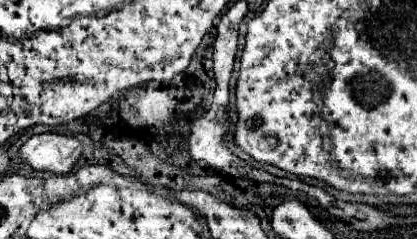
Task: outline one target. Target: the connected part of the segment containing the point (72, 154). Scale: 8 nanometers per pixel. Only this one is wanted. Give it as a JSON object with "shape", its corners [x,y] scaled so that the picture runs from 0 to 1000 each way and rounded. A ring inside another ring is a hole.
{"shape":[[[94,561],[74,569],[50,619],[46,661],[84,711],[118,711],[132,728],[170,720],[175,686],[194,653],[194,603],[170,569]]]}

